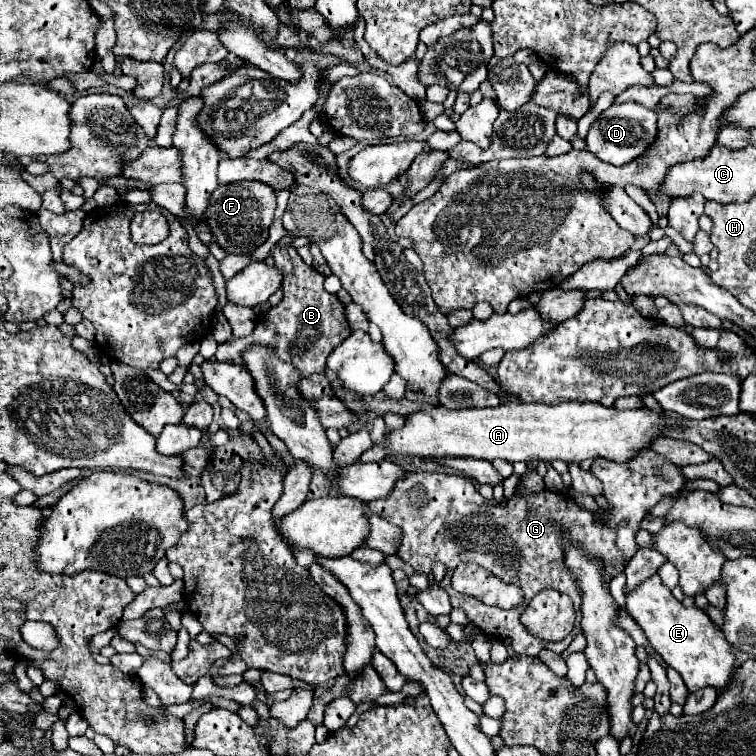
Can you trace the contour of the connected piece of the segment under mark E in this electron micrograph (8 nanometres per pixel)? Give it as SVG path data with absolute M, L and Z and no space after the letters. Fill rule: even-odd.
M657 574L655 578L649 578L649 582L643 582L637 590L633 590L633 594L627 592L625 610L645 630L651 646L661 654L663 662L681 674L685 686L691 692L705 686L713 686L715 690L729 688L735 678L735 652L731 644L703 610L685 608L671 594L671 590L661 584L661 578Z

